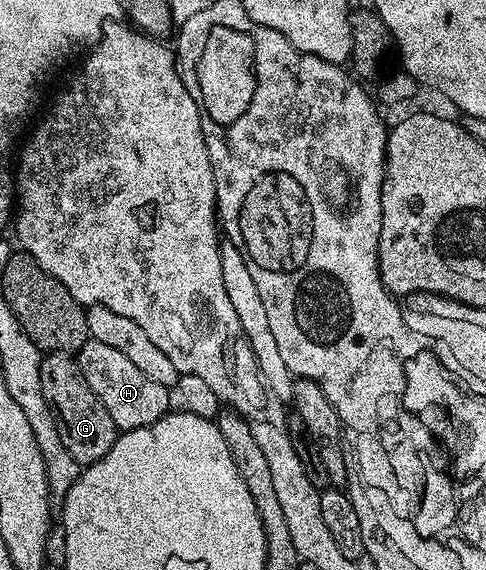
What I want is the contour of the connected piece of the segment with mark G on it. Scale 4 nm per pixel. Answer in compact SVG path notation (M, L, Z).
M55 352L44 357L42 362L42 392L43 398L49 404L49 408L57 421L59 437L63 446L74 458L75 462L82 466L88 466L99 462L111 450L111 446L119 435L119 430L107 414L107 406L99 402L95 390L87 386L81 369L77 367L72 355Z

